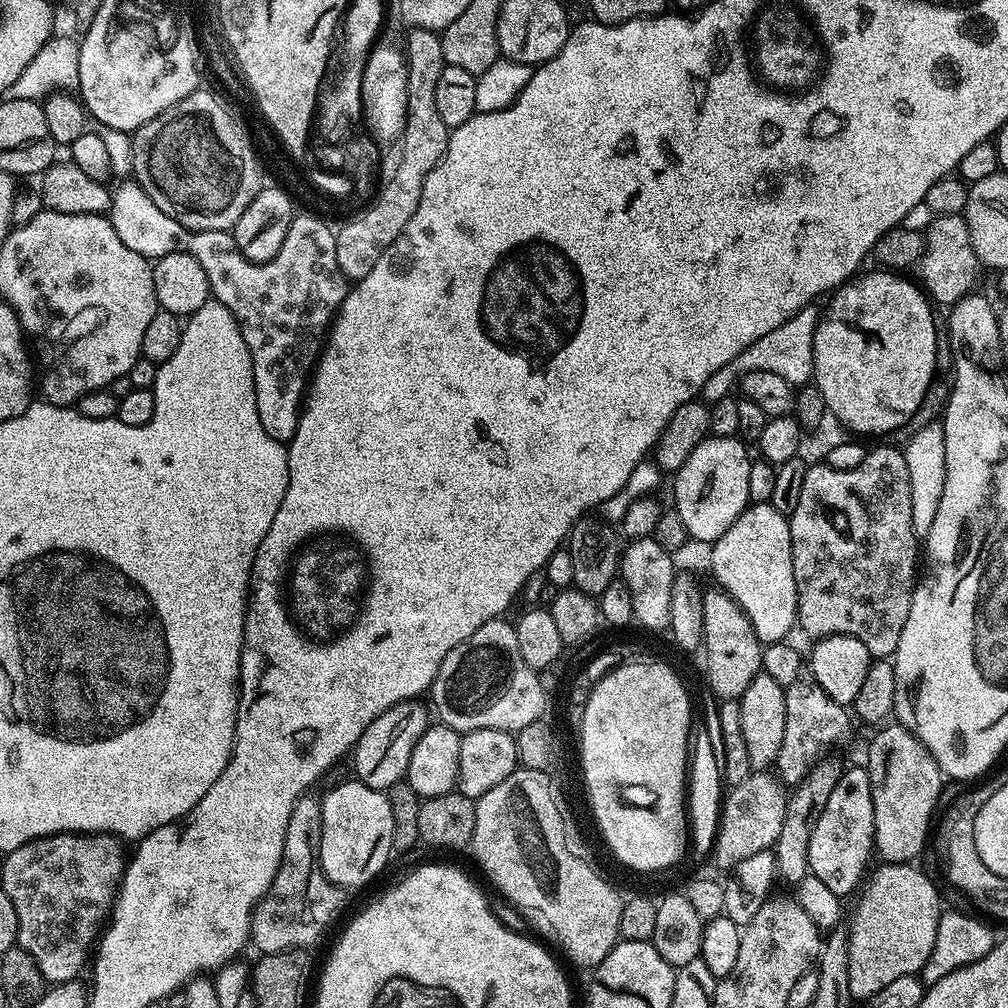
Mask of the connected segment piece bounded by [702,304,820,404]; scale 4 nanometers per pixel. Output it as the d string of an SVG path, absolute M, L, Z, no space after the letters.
M808 305L791 316L776 330L770 330L762 338L742 350L737 357L726 362L721 369L707 379L707 384L702 393L703 399L710 404L721 401L731 395L739 382L746 374L757 370L769 371L772 374L786 378L793 386L803 386L811 381L813 366L813 340L816 333L817 322L820 317L819 309L815 305Z

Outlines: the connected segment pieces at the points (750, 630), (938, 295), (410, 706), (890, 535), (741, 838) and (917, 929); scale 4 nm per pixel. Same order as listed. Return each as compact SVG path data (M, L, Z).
M719 587L707 589L702 598L702 622L704 623L704 676L708 679L708 688L720 700L739 700L740 695L750 686L750 682L764 667L764 649L758 634L754 634L754 626L750 618L738 606L738 602Z
M963 215L939 216L933 219L926 229L924 256L918 265L920 276L924 279L922 288L937 305L951 306L973 291L976 279L982 273L982 265L978 254L974 252L968 224Z
M404 700L378 714L378 718L366 726L350 756L350 760L356 763L355 779L371 788L387 790L407 777L410 754L430 723L429 709L425 708L416 700Z
M876 448L867 453L865 461L860 466L854 467L852 470L834 469L827 462L820 464L812 464L806 470L806 478L802 478L802 494L798 497L798 506L794 506L794 510L788 516L788 525L790 526L790 546L792 547L792 561L794 562L794 586L798 594L798 602L796 603L796 618L798 621L799 631L804 631L811 638L819 638L821 636L853 636L858 638L858 642L862 642L862 646L866 646L866 650L874 658L892 658L895 657L898 650L898 638L902 638L902 629L906 626L906 618L910 618L910 602L912 601L912 592L918 583L918 571L916 572L916 548L918 552L918 537L914 534L914 521L910 519L910 470L906 470L906 458L903 451L897 448Z
M764 770L753 771L752 775L746 778L746 782L731 785L729 792L732 793L729 796L727 793L722 800L720 822L716 829L714 841L714 857L716 856L718 867L731 870L736 868L738 862L743 862L745 858L750 858L753 854L758 854L775 845L778 834L782 831L782 818L786 814L786 806L788 805L786 794L779 787L781 788L779 781Z
M911 863L889 864L876 872L872 881L867 881L863 889L864 897L856 904L856 913L850 917L849 923L849 994L856 1002L870 999L874 994L897 981L902 975L915 976L923 969L926 958L930 958L930 950L934 950L934 934L938 934L938 922L942 905L940 892L936 884L924 872L912 868Z

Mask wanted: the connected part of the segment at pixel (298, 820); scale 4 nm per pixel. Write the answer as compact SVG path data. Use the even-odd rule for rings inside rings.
M305 794L300 797L292 811L292 817L286 830L286 842L284 843L284 862L280 865L278 874L270 886L270 890L261 898L252 915L251 947L257 948L257 953L291 952L293 950L307 949L307 944L312 944L328 928L328 923L340 912L344 904L345 889L331 884L320 869L318 857L320 855L320 835L322 834L322 810L321 801Z

